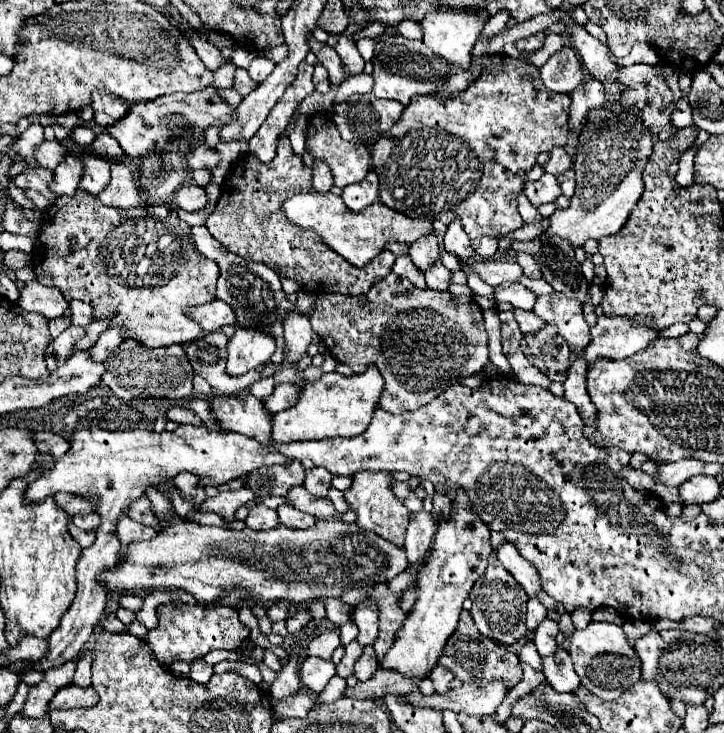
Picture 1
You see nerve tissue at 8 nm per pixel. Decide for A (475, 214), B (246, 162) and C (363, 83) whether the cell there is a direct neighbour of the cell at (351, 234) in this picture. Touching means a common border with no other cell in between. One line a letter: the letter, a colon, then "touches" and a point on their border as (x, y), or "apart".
A: touches (403, 213)
B: touches (321, 235)
C: apart

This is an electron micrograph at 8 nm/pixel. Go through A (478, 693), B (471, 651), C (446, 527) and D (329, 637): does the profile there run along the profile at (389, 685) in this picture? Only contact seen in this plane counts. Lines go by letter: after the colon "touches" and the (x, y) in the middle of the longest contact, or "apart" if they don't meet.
A: touches (410, 691)
B: apart
C: touches (399, 673)
D: apart

